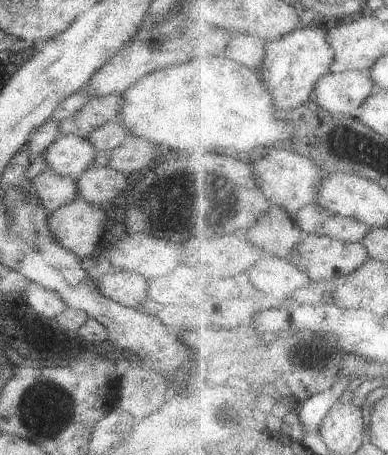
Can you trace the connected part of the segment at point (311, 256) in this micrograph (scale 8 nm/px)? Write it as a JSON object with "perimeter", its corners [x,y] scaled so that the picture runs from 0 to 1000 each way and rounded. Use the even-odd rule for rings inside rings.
{"perimeter":[[[796,516],[750,569],[765,587],[786,591],[812,618],[848,618],[863,604],[899,604],[951,574],[951,552],[936,534],[889,534],[858,521]]]}

